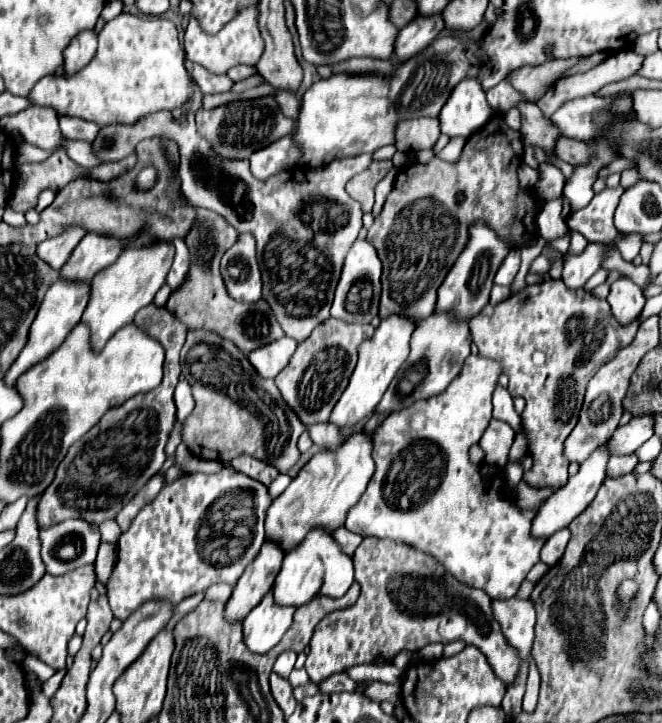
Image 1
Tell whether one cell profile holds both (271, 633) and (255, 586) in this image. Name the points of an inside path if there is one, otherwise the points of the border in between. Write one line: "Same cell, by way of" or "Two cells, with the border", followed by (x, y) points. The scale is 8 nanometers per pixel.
Two cells, with the border (242, 620), (251, 612), (251, 609), (253, 609), (253, 607), (256, 607), (261, 602), (261, 599), (263, 599), (263, 597), (272, 588), (274, 588)

